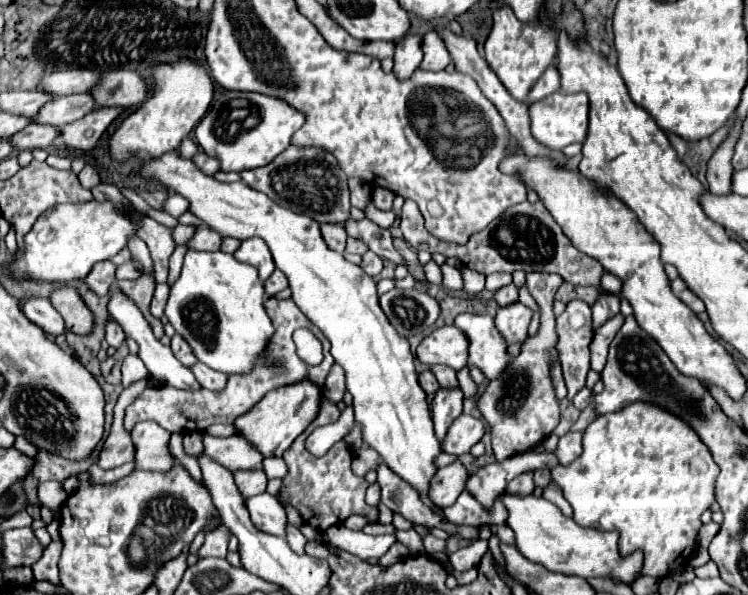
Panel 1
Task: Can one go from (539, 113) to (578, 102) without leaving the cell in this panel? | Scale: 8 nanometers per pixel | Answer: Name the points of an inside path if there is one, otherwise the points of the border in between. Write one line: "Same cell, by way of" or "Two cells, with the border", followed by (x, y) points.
Same cell, by way of (560, 119)

